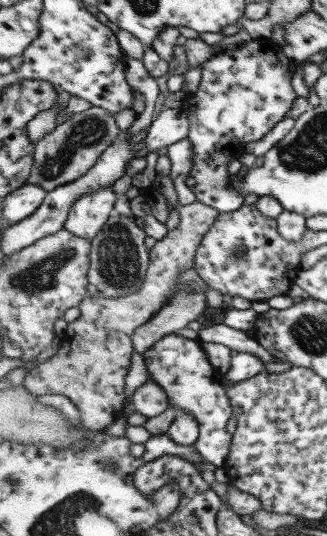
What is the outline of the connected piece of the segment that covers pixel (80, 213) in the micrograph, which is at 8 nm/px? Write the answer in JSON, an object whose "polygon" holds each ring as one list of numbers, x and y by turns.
{"polygon":[[111,187,99,189,96,193,81,197,73,209,66,228,85,239,97,239,108,221,116,214,117,193]]}

